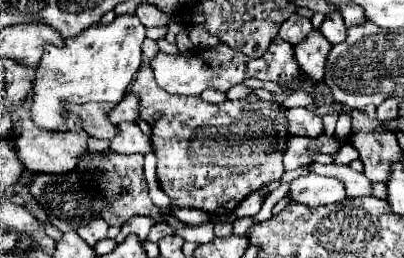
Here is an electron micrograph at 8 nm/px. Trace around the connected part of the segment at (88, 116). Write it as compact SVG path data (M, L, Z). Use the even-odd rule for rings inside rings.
M66 103L66 109L80 119L84 131L86 131L88 135L92 135L92 137L98 137L98 139L112 139L112 137L118 133L116 125L112 125L112 123L106 119L106 115L108 115L108 111L110 111L112 107L114 107L114 105L110 105L110 103L100 103L100 107Z

